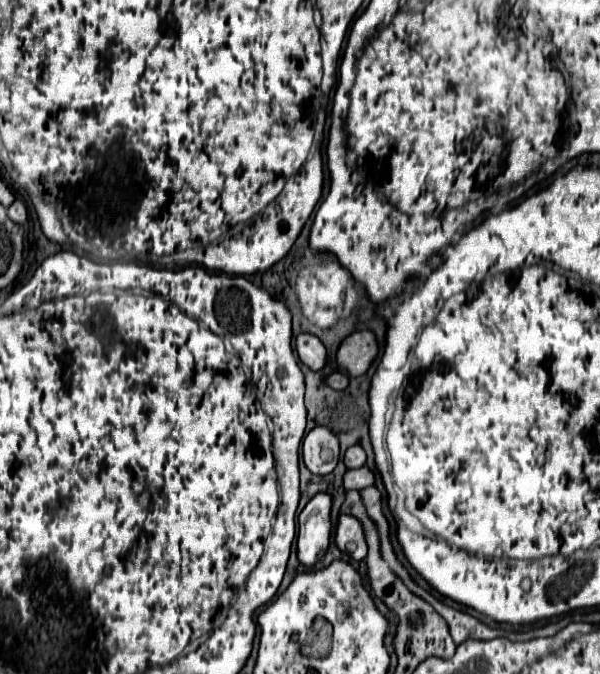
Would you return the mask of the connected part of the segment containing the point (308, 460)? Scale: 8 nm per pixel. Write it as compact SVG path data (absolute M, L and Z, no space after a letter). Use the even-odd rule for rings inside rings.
M327 427L311 429L303 439L303 461L313 475L327 475L339 461L337 437Z

